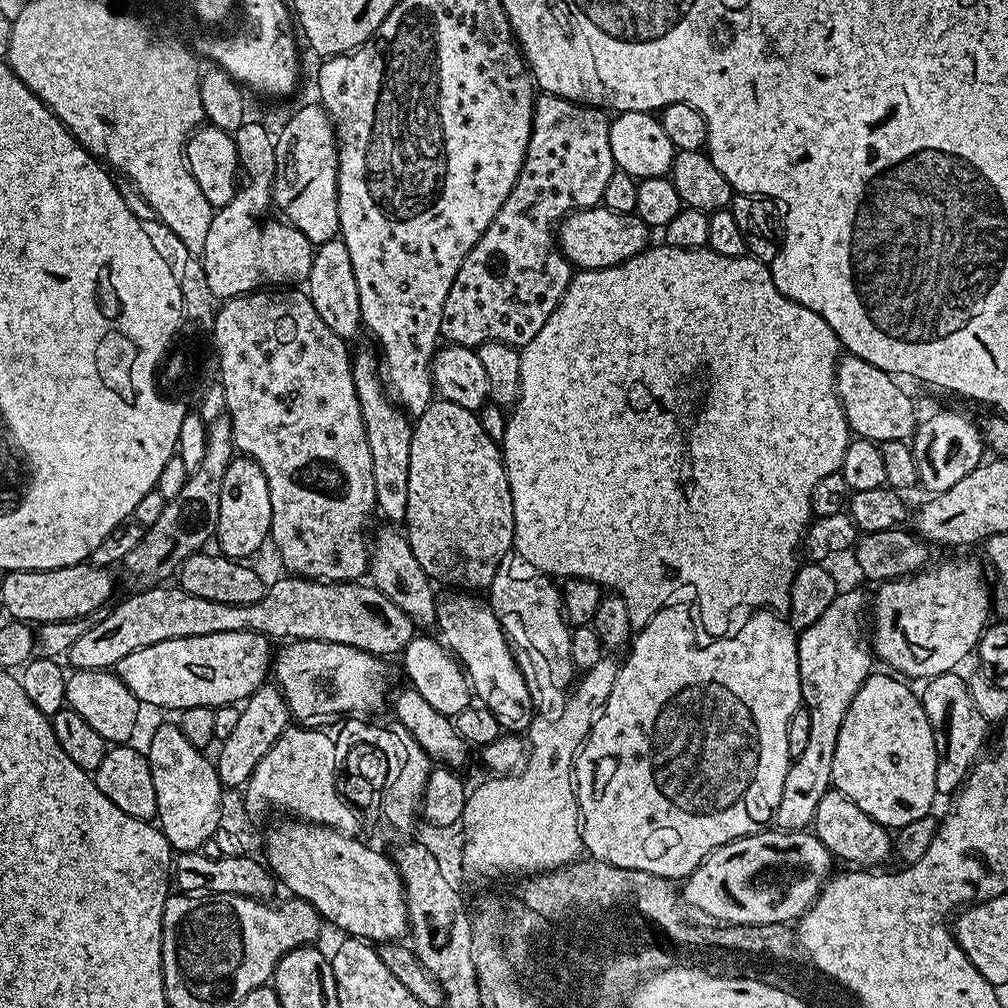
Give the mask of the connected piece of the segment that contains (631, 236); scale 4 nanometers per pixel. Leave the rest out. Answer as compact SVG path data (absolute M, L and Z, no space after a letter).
M603 206L582 208L564 217L558 225L560 253L577 269L613 268L649 247L650 229L635 214L614 214Z

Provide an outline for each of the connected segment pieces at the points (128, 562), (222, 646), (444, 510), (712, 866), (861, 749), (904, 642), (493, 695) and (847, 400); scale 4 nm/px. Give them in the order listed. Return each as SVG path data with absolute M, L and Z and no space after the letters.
M220 414L216 421L208 424L206 454L198 465L198 470L189 472L186 486L178 493L178 498L167 501L162 515L154 526L144 529L144 536L126 554L122 562L124 584L129 593L144 592L148 588L161 587L177 575L178 569L186 558L207 549L216 535L218 526L218 505L222 499L222 486L226 478L226 466L230 466L234 455L232 443L232 422L227 415Z
M257 632L170 638L126 654L114 671L141 705L175 710L202 706L215 710L224 704L239 705L246 701L269 679L274 664L271 646L269 637Z
M433 399L426 411L421 416L415 417L412 426L412 437L410 438L410 502L406 506L406 535L410 550L414 550L414 558L418 558L418 566L426 570L426 574L436 582L441 580L444 584L453 584L451 586L456 590L487 590L492 587L494 574L498 574L498 566L502 558L506 558L509 552L513 551L516 538L516 527L514 526L514 502L510 494L510 482L504 469L504 457L502 448L497 441L482 430L482 422L479 415L471 408L463 408L449 400Z
M772 831L743 836L715 848L683 881L683 901L725 925L799 921L829 879L834 857L811 831Z
M876 670L866 678L858 694L854 694L854 702L850 702L846 718L842 718L842 730L838 730L838 746L834 746L832 783L835 791L850 798L858 810L870 814L870 818L889 830L899 830L933 811L932 799L938 796L936 747L932 727L926 718L926 710L920 704L919 695L915 691L912 693L904 685L907 683L903 679L884 672Z
M944 560L937 568L933 566L925 567L923 570L914 573L913 576L904 576L900 580L885 580L879 585L880 588L876 592L876 601L871 601L870 604L870 647L874 653L877 661L885 660L889 664L887 667L893 673L899 674L901 677L909 678L913 676L914 679L920 680L919 682L927 682L933 676L938 674L946 674L947 672L957 671L967 656L971 657L976 651L976 645L980 643L980 637L984 635L985 628L989 627L990 619L988 620L988 612L993 611L994 596L990 591L990 584L984 581L984 572L980 569L980 564L976 560Z
M472 592L449 593L439 595L436 601L436 624L443 634L441 634L443 643L460 661L475 697L499 719L501 729L508 732L525 731L534 718L535 704L529 686L525 682L525 676L517 665L515 653L501 629L501 624L492 610L491 603L483 597L481 599L476 597L479 595Z
M851 354L841 355L836 365L836 393L848 419L853 437L875 440L885 444L891 440L911 441L916 430L916 404L904 393L904 388L893 373Z

